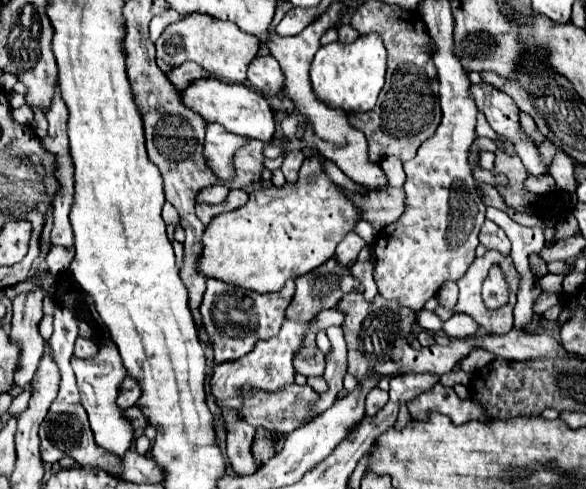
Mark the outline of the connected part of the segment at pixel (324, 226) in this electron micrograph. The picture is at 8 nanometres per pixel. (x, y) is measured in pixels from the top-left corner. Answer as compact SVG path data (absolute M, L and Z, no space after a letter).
M316 157L304 161L296 185L280 189L256 189L244 207L216 215L202 233L202 253L196 271L206 279L250 289L256 293L274 293L288 279L298 279L334 257L336 245L352 231L358 209L334 185Z

